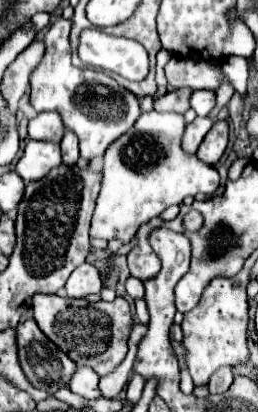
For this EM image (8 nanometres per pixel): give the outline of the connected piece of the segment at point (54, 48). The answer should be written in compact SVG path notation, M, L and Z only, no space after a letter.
M57 18L47 30L43 38L45 56L35 72L31 72L31 106L35 112L59 112L67 130L75 132L79 138L81 158L91 162L93 158L103 156L109 144L113 144L117 136L123 136L135 124L135 120L141 116L141 108L139 98L129 90L115 90L99 84L89 86L85 82L83 70L69 62L69 30L71 20L65 18Z

